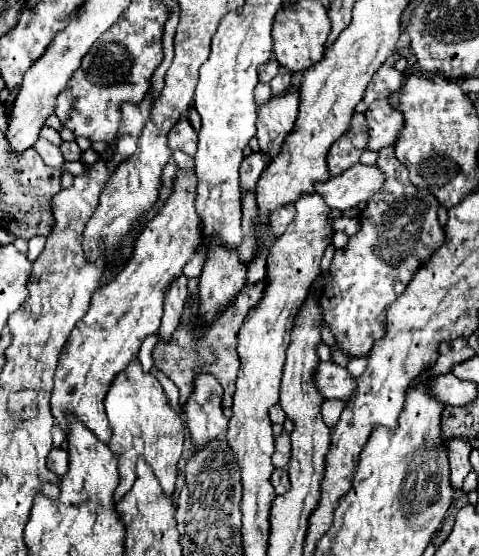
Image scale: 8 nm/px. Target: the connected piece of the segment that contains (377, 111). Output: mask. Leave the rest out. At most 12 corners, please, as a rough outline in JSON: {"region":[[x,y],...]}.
{"region":[[388,101],[366,109],[368,149],[396,143],[404,115]]}

